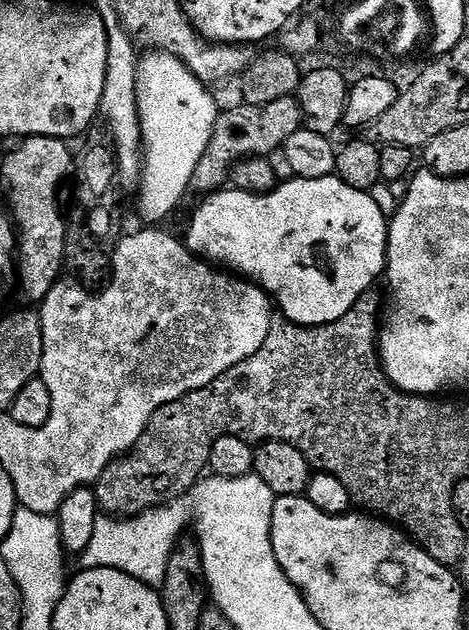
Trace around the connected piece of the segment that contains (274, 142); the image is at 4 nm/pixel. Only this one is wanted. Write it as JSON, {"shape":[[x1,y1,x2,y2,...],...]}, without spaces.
{"shape":[[293,96,279,98,279,102,270,104,238,103,238,108,229,108,220,113,213,123,211,142,207,142,207,150,203,150,203,158,199,158,199,166,195,166,195,174,191,185,192,191,200,194,212,194,226,187,233,165,240,160,249,160,253,156,272,157,272,152,280,153,285,147,287,138,303,127,301,111]]}

